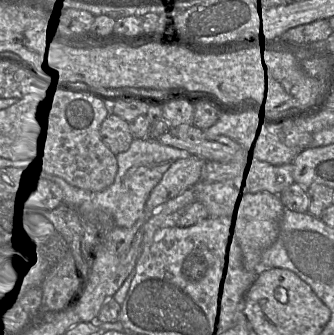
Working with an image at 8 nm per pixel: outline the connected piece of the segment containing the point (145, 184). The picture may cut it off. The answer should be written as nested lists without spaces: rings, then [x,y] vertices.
[[[134,139],[129,149],[117,157],[117,175],[113,183],[102,191],[88,191],[74,187],[63,180],[56,180],[60,188],[63,204],[76,209],[81,214],[92,217],[99,233],[114,226],[132,226],[143,215],[146,200],[162,176],[176,161],[188,157],[185,151],[161,144],[157,139]]]

